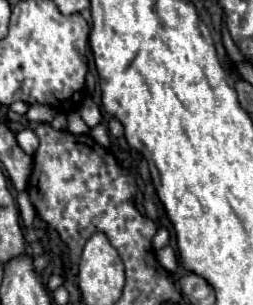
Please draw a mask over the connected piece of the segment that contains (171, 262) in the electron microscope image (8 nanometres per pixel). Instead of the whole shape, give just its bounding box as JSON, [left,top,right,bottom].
[157,245,177,273]

